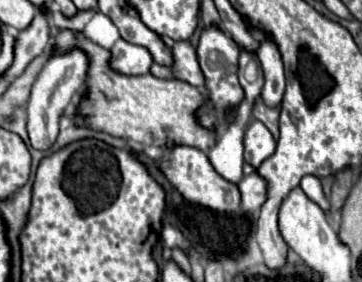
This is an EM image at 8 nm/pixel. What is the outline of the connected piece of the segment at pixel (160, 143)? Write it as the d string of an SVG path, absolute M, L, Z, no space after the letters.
M70 30L60 32L54 38L56 52L68 52L68 48L82 48L86 50L90 58L90 94L84 98L76 112L88 116L88 124L94 130L108 132L112 136L128 138L132 142L142 144L143 152L147 157L158 160L164 148L172 146L194 146L198 150L208 150L218 140L218 126L216 128L204 128L196 120L196 112L208 104L206 90L200 90L184 80L162 80L152 74L142 76L124 76L114 70L110 70L108 60L110 52L94 44L92 40L84 36L76 36Z

